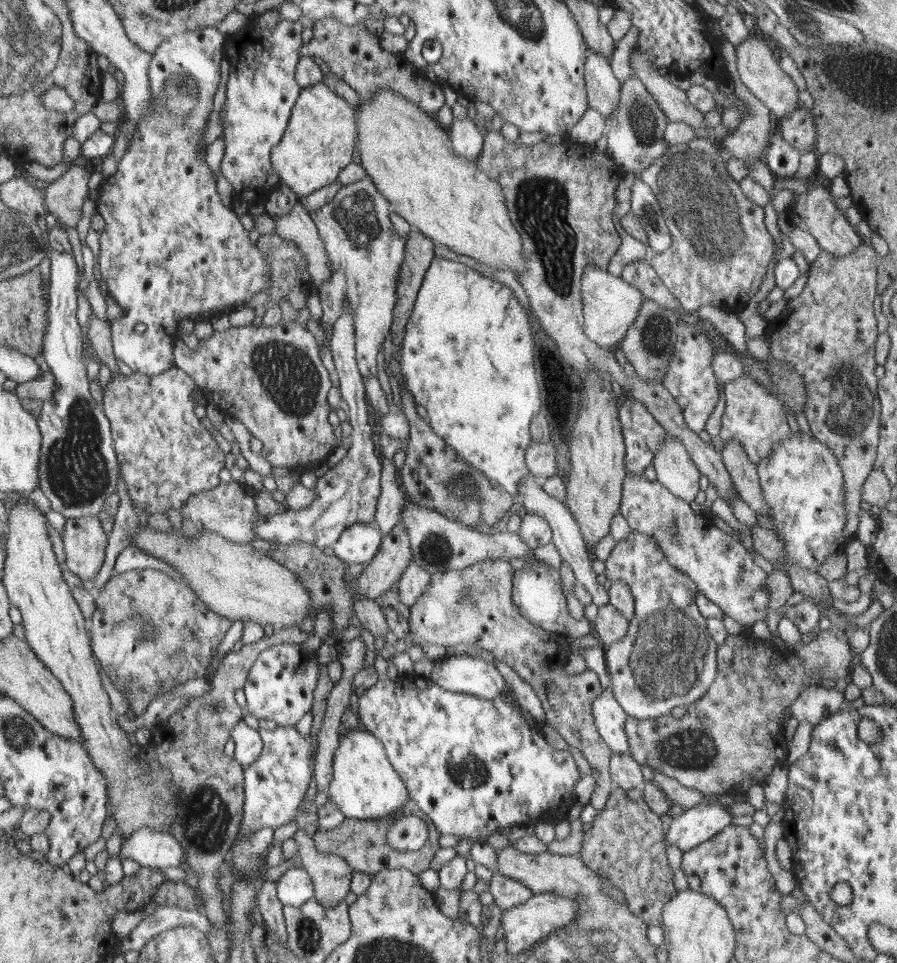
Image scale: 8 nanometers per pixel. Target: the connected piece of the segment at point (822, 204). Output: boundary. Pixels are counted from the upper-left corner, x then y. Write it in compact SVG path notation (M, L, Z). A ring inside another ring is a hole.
M819 179L806 182L808 186L812 184L812 189L808 192L803 191L804 194L798 194L794 205L786 210L787 220L812 234L820 245L821 251L843 257L858 248L864 239L857 232L857 228L849 223L844 211L836 207L834 197L830 195L828 186L824 182L819 182Z

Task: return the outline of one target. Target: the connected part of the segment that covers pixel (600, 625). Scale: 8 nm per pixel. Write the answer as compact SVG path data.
M608 603L598 609L593 635L599 640L600 646L608 650L627 635L629 627L630 621L627 617Z

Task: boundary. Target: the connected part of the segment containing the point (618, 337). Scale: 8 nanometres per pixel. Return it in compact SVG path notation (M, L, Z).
M592 265L583 268L582 276L583 293L583 331L586 336L592 339L592 342L598 345L598 349L611 350L620 344L626 331L633 325L634 320L640 316L640 307L644 300L643 294L628 284L621 276L617 277L613 270L603 269Z

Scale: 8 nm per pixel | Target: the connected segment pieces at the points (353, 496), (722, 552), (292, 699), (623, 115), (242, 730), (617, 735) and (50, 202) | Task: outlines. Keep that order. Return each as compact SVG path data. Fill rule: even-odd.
M347 302L342 310L344 313L333 326L330 344L340 380L340 392L344 402L348 404L346 415L352 425L349 441L351 446L339 463L327 470L324 475L317 477L312 488L316 498L304 510L290 509L283 514L260 515L254 521L252 530L256 538L276 541L281 546L306 543L322 550L332 548L346 528L356 523L372 524L375 521L376 506L381 493L381 460L374 440L374 426L369 423L370 403L364 390L363 376L355 359L354 315Z
M628 473L619 513L632 531L652 537L668 557L668 563L690 577L698 592L717 604L726 615L743 626L753 626L758 620L766 622L770 600L768 574L754 564L750 550L742 546L738 537L716 528L706 515L694 512L689 502L670 492L658 480L646 479L644 473Z
M280 644L274 648L264 649L252 668L249 670L247 681L243 686L247 698L248 713L274 720L280 727L294 727L304 714L311 711L314 688L320 676L320 662L317 652L307 652L298 644ZM305 653L310 653L306 659Z
M633 72L626 82L620 83L622 88L620 104L614 116L606 120L607 154L615 157L624 171L639 176L671 150L672 144L668 144L668 140L664 139L664 129L669 120L645 84L640 82L640 78L634 76Z
M243 720L233 726L231 739L235 742L234 759L244 767L254 763L263 752L258 732Z
M602 687L603 694L593 702L593 715L595 716L599 735L611 748L613 753L626 753L628 738L624 731L627 713L616 700L613 689Z
M72 165L63 176L46 188L46 209L63 226L74 228L82 214L80 208L90 192L88 184L90 184L90 172Z

